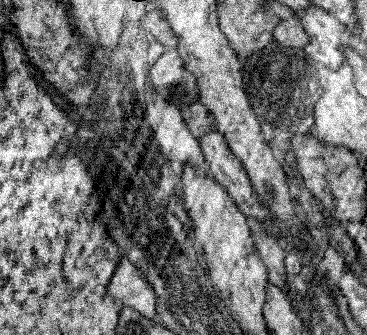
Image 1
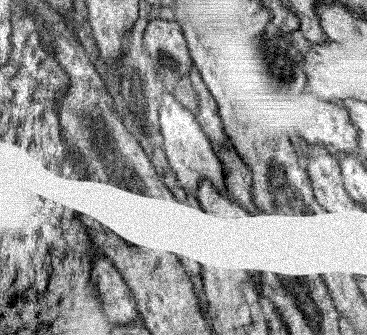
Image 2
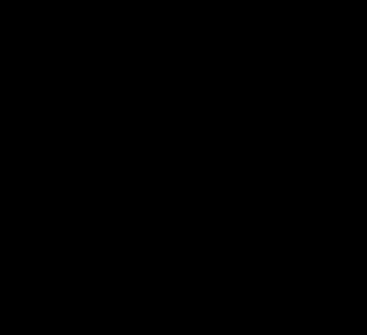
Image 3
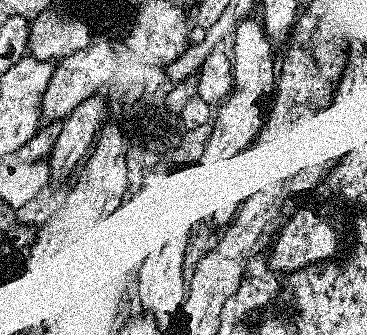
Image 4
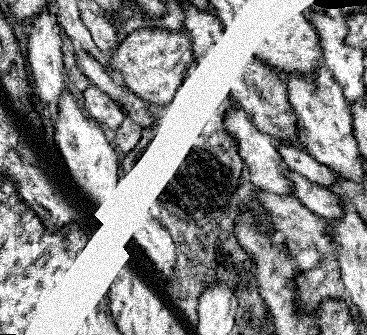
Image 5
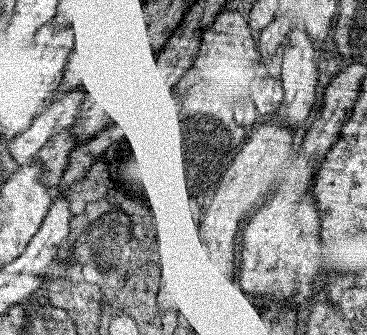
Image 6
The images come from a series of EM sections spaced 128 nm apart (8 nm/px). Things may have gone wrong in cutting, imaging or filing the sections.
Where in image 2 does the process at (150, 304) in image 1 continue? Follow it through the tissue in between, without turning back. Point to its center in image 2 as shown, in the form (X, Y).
(115, 297)

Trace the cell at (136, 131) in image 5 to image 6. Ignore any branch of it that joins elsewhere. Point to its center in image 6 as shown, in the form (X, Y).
(245, 114)

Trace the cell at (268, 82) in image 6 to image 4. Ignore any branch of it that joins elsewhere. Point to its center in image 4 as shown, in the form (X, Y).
(217, 80)

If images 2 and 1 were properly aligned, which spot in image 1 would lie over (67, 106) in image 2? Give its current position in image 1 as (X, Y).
(60, 146)

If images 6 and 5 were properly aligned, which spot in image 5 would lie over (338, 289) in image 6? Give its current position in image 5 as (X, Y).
(62, 266)

